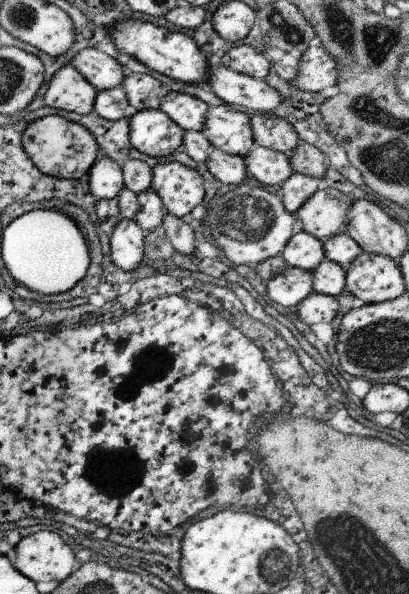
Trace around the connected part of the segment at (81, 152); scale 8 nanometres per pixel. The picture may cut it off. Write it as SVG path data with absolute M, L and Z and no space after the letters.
M47 115L29 121L29 126L22 135L22 141L26 154L39 171L46 176L62 180L87 177L90 167L101 154L98 140L88 128L58 115Z

